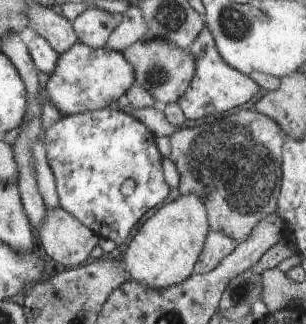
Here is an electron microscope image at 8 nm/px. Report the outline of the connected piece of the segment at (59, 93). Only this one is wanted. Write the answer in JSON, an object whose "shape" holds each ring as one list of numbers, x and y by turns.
{"shape":[[78,41,59,56,44,89,49,102,59,108,64,117,69,117,107,109,113,102,117,103,121,96,127,95,135,85,135,68,127,62,122,52,107,47,93,49]]}

